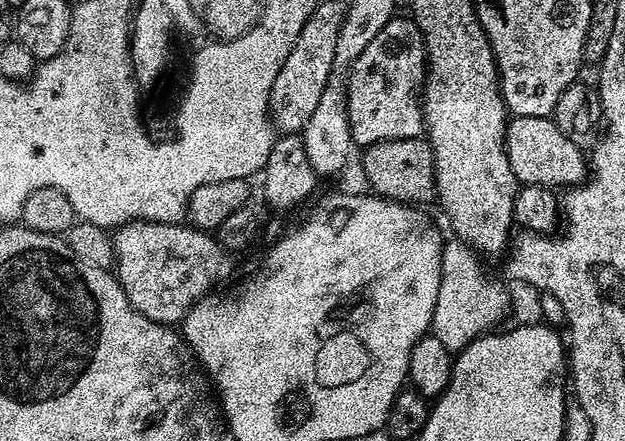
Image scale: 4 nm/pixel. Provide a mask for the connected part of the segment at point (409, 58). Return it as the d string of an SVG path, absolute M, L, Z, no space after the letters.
M409 17L391 18L380 32L376 32L376 40L360 52L360 60L350 69L348 80L348 120L350 121L350 140L355 147L365 148L377 142L387 142L395 138L417 138L423 133L422 121L422 87L426 85L426 45L422 39L420 28L415 26Z

